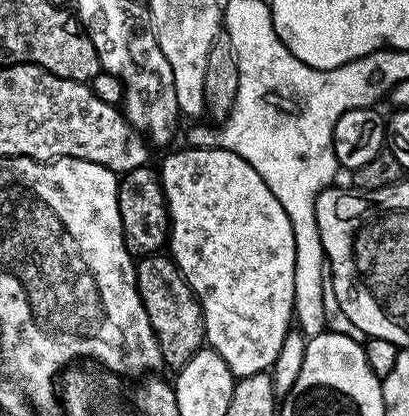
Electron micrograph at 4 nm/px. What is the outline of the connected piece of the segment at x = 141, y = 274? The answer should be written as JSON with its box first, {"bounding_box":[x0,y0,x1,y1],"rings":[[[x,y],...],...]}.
{"bounding_box":[135,255,204,371],"rings":[[[152,255],[142,258],[135,270],[141,303],[149,315],[149,323],[159,340],[163,364],[171,371],[182,369],[193,355],[204,348],[203,312],[195,293],[179,273],[179,268],[167,255]]]}

